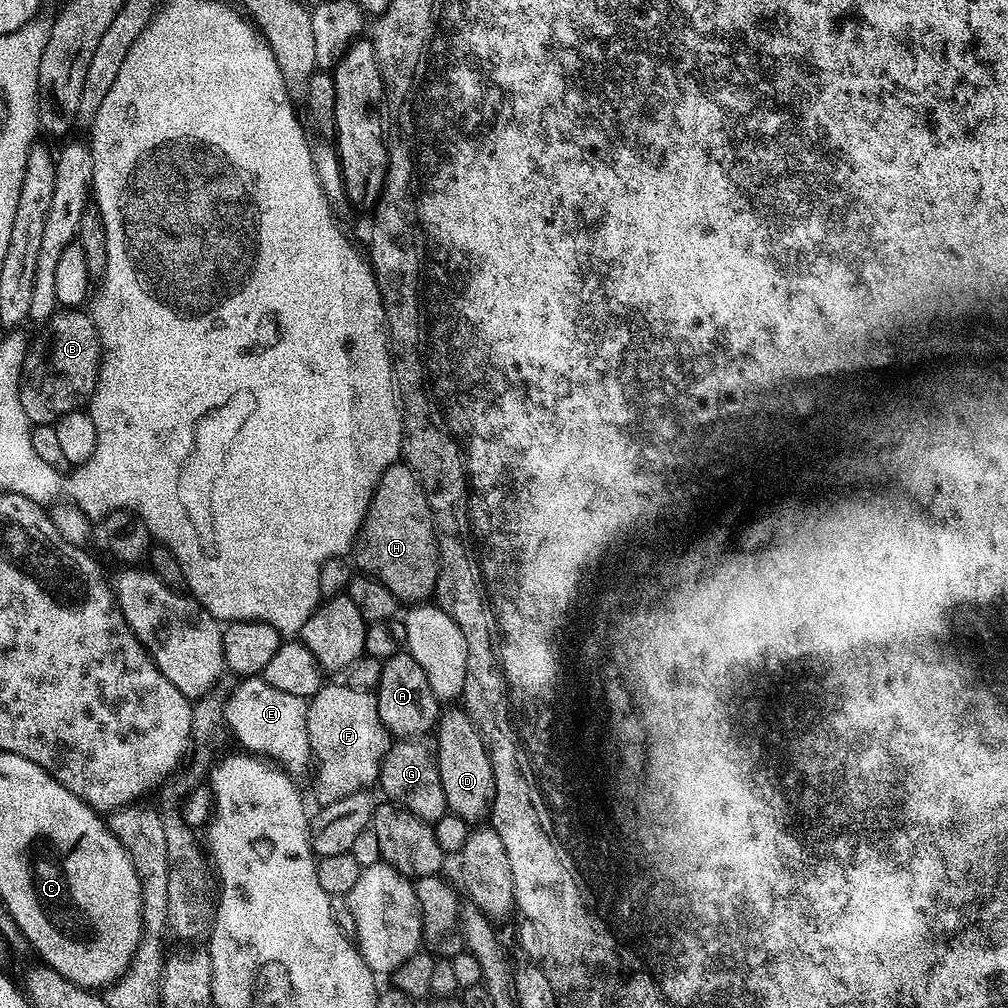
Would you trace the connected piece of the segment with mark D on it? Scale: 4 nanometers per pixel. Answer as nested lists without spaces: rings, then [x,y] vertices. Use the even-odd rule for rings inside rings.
[[[457,710],[457,712],[448,712],[448,713],[445,714],[445,716],[444,716],[444,713],[443,713],[443,715],[441,715],[439,717],[438,723],[437,723],[437,725],[434,729],[434,737],[435,736],[436,736],[436,744],[434,743],[434,755],[436,757],[436,769],[438,770],[438,778],[442,782],[442,794],[444,794],[446,796],[446,802],[448,803],[448,812],[451,813],[451,815],[453,815],[453,816],[460,816],[461,819],[463,819],[465,821],[465,823],[467,823],[469,826],[475,825],[477,822],[480,822],[480,821],[475,822],[475,820],[480,820],[480,819],[483,818],[483,816],[484,816],[484,819],[485,819],[485,817],[487,817],[489,815],[490,805],[491,805],[491,802],[492,802],[492,763],[490,762],[490,760],[488,758],[488,748],[485,747],[484,740],[481,739],[480,732],[477,731],[477,729],[476,729],[476,724],[473,723],[473,721],[471,719],[469,719],[468,713],[463,711],[463,710]]]

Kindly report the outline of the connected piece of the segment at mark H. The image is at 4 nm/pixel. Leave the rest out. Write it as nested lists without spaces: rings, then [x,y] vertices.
[[[403,462],[391,464],[378,478],[372,501],[360,523],[354,564],[361,573],[374,576],[394,594],[397,601],[415,606],[427,601],[436,590],[438,549],[432,511],[420,479]]]

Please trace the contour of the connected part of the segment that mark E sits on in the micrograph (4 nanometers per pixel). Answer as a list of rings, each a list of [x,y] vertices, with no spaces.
[[[244,678],[240,685],[223,701],[224,723],[227,731],[236,735],[243,751],[263,758],[276,768],[283,770],[289,777],[309,775],[312,747],[306,730],[305,697],[285,694],[274,690],[262,678]]]

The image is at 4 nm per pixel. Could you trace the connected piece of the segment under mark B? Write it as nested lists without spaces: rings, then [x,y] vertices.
[[[61,307],[53,313],[47,321],[48,333],[31,341],[30,368],[36,372],[53,372],[56,376],[31,376],[25,374],[20,378],[20,397],[22,410],[26,410],[29,424],[55,425],[56,420],[66,412],[83,409],[92,398],[92,391],[96,388],[97,370],[100,367],[100,339],[96,334],[96,327],[91,315],[80,308]]]

